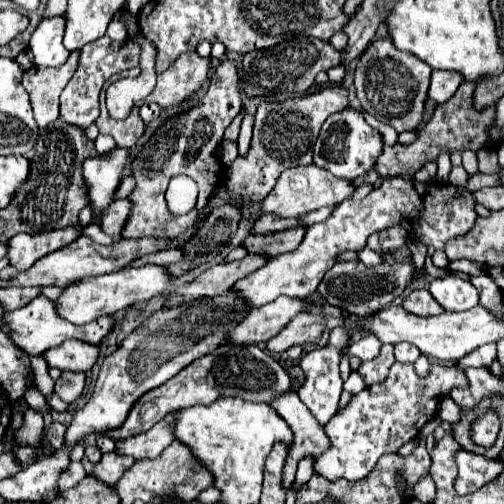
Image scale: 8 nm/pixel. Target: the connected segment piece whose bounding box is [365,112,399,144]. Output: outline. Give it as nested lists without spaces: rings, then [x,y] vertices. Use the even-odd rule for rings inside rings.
[[[365,112],[365,120],[377,130],[377,132],[381,132],[381,136],[383,136],[383,142],[385,144],[397,144],[397,138],[399,138],[399,132],[395,132],[395,128],[393,126],[389,126],[389,124],[383,124],[381,120],[373,120],[373,116],[371,114],[367,114]]]

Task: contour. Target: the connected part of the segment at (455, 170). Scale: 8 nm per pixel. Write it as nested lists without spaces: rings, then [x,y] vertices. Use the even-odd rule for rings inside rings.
[[[452,166],[449,182],[451,182],[453,186],[461,186],[461,188],[465,188],[467,182],[469,182],[469,174],[465,172],[463,166]]]

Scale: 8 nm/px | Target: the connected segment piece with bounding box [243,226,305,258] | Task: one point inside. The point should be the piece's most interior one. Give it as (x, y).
(273, 244)

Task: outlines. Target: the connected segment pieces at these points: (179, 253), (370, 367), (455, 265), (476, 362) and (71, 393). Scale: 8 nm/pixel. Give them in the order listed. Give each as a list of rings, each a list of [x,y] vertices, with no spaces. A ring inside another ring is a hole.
[[[169,248],[169,250],[161,250],[161,252],[151,254],[151,262],[155,262],[155,264],[163,264],[163,266],[181,262],[183,258],[185,258],[185,254],[183,254],[183,250],[179,250],[179,248],[175,248],[175,250]]]
[[[385,344],[381,348],[381,354],[369,362],[361,362],[359,366],[359,374],[361,378],[365,380],[365,386],[373,386],[373,384],[379,384],[381,380],[387,378],[389,374],[389,368],[391,364],[395,362],[395,356],[393,356],[393,350],[395,350],[395,344]]]
[[[467,259],[452,261],[450,266],[454,271],[463,272],[472,276],[485,273],[482,265]]]
[[[497,343],[485,344],[462,358],[456,366],[466,369],[468,367],[489,367],[497,358]]]
[[[61,372],[61,376],[55,380],[55,394],[71,404],[75,398],[81,396],[85,386],[85,374],[83,372]]]

